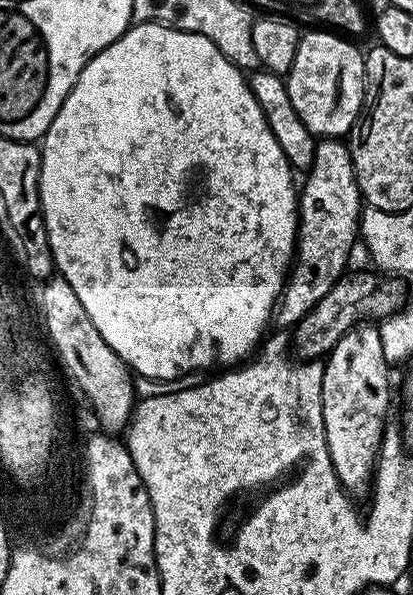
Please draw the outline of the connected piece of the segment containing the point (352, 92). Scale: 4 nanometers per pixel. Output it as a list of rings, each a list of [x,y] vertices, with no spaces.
[[[329,29],[308,31],[302,34],[299,49],[295,53],[295,65],[291,65],[285,79],[287,93],[291,97],[291,105],[295,105],[295,113],[307,125],[307,129],[315,137],[345,137],[352,132],[365,101],[365,57],[362,48],[357,48],[356,42],[342,37]]]

